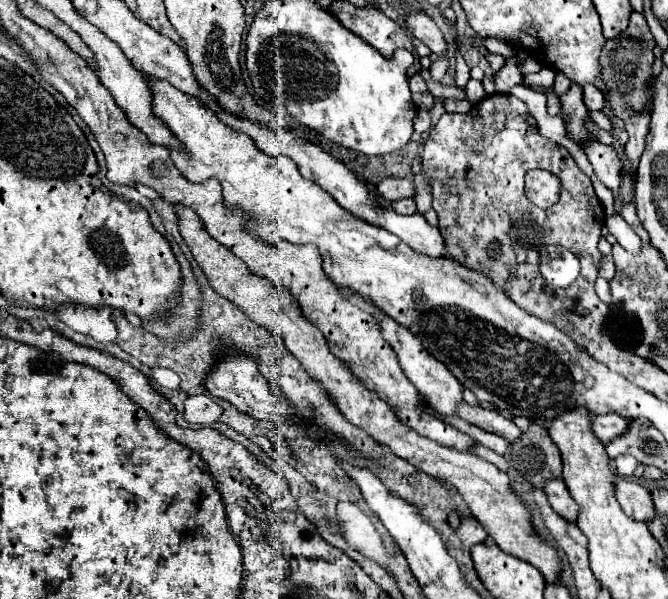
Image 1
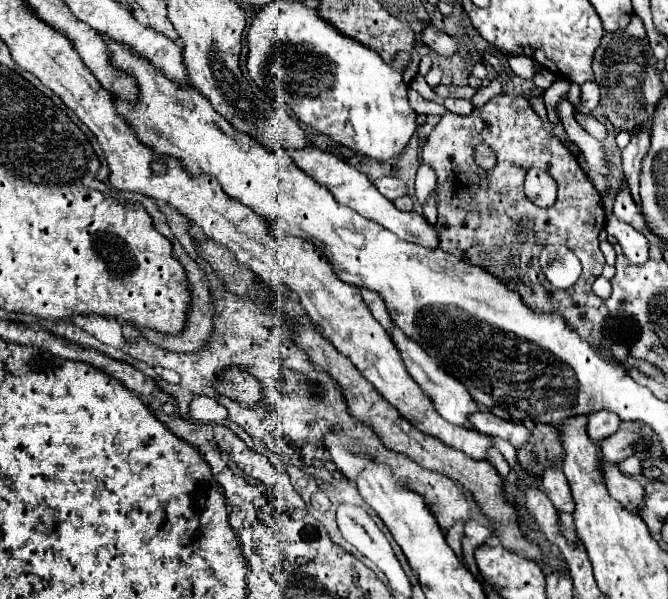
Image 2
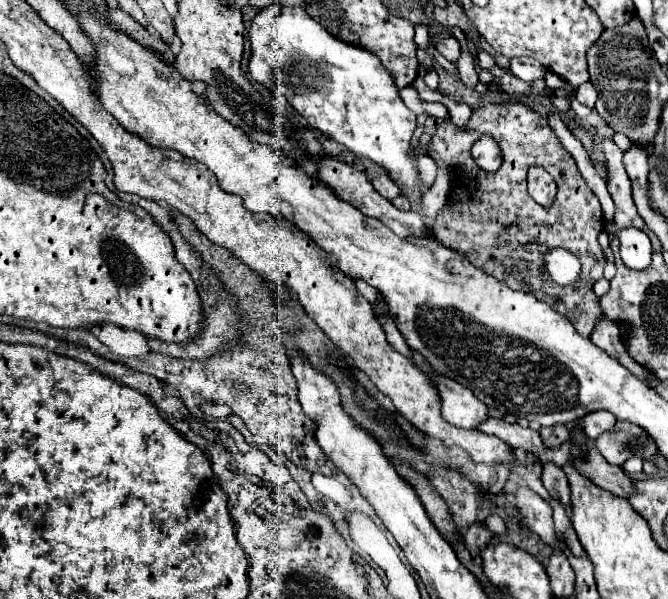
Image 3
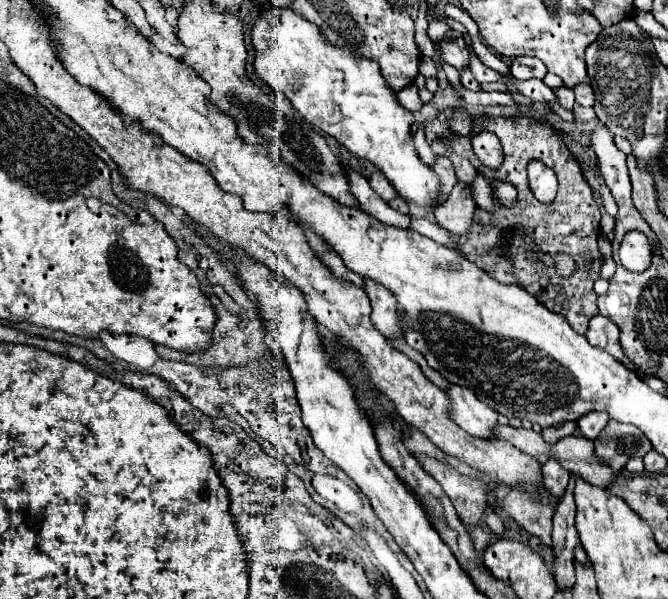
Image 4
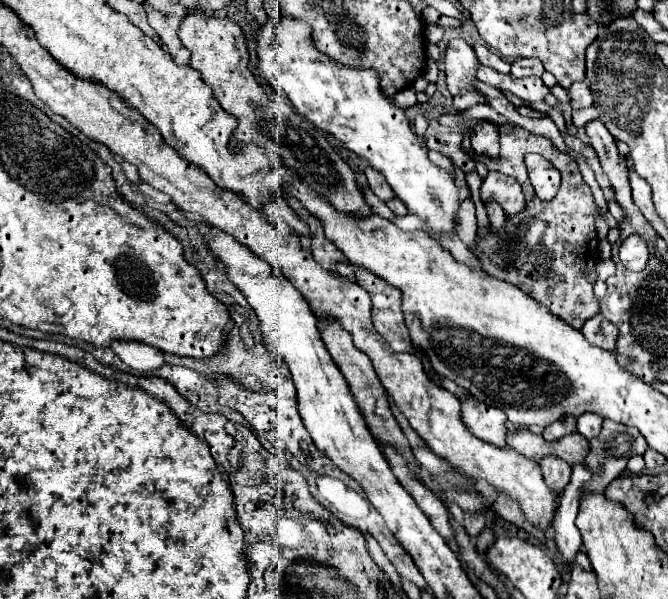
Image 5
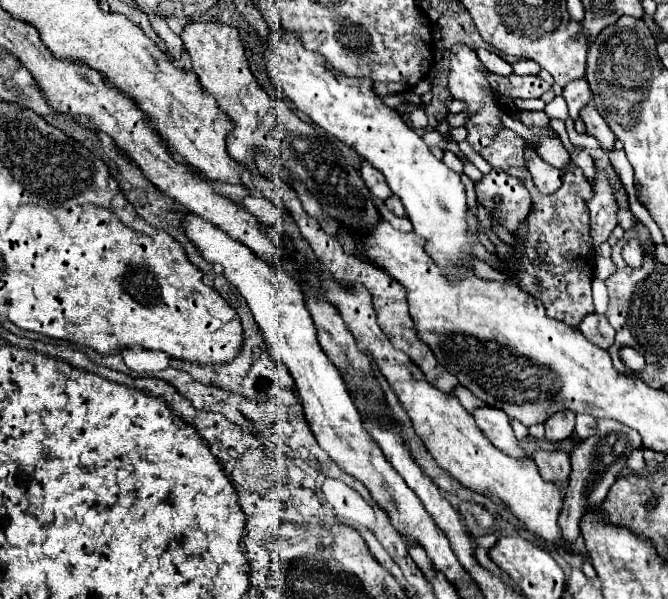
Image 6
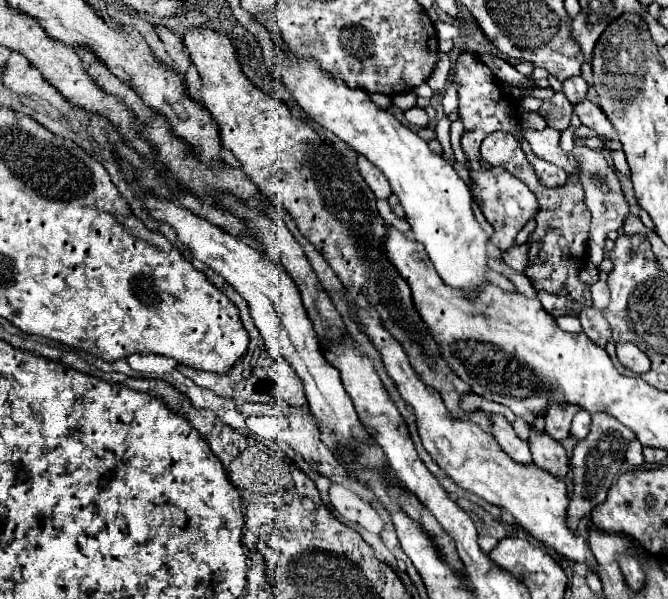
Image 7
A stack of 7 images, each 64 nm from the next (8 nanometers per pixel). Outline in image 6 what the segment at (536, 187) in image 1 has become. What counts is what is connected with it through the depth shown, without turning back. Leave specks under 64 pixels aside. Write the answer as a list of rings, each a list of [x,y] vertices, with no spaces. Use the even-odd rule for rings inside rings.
[[[531,147],[525,149],[524,157],[526,164],[528,164],[528,170],[532,174],[532,180],[536,182],[538,190],[554,192],[554,190],[558,190],[562,186],[562,170],[558,170],[558,168],[550,166],[548,162],[544,162]]]

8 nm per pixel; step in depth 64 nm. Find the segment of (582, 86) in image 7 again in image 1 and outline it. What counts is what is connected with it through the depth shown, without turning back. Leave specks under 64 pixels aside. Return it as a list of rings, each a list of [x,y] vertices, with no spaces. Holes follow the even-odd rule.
[[[586,84],[584,86],[584,104],[590,112],[592,110],[602,110],[604,108],[604,94],[596,86]]]

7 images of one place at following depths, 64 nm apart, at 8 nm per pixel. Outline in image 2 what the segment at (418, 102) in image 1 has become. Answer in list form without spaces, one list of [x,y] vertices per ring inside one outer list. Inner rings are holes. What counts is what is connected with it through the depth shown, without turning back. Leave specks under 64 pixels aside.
[[[408,88],[408,104],[418,112],[418,114],[426,114],[426,116],[442,116],[446,112],[446,108],[442,104],[436,104],[436,102],[430,102],[430,100],[424,100],[416,90]]]

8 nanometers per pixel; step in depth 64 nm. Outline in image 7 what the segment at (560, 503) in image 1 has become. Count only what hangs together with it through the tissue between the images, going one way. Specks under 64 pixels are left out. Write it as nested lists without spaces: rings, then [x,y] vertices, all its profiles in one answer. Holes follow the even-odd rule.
[[[530,426],[530,452],[534,458],[534,464],[540,466],[542,470],[550,472],[552,476],[560,476],[564,478],[568,474],[568,456],[562,448],[560,442],[552,440],[546,432],[538,432],[534,430],[534,426]]]

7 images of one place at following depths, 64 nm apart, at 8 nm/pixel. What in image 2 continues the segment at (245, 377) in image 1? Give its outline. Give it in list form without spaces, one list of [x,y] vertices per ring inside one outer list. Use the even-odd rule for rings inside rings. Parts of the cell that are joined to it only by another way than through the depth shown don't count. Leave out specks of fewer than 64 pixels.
[[[232,368],[224,376],[220,376],[220,382],[216,382],[216,390],[242,404],[260,402],[260,384],[240,368]]]

